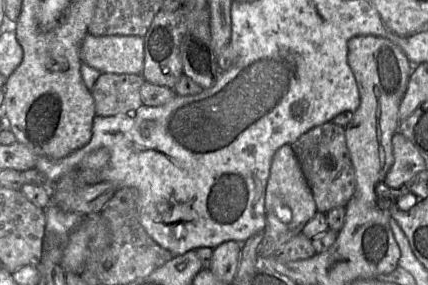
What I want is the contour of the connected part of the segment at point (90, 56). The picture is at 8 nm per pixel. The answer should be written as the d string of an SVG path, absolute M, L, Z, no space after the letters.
M87 34L80 46L80 59L101 73L141 74L144 37Z

